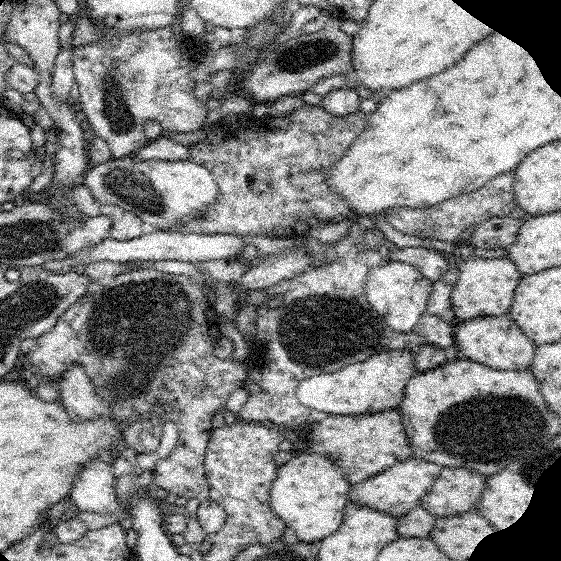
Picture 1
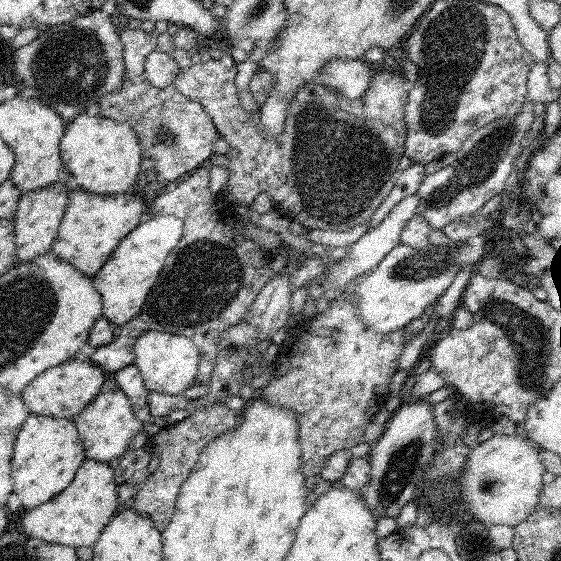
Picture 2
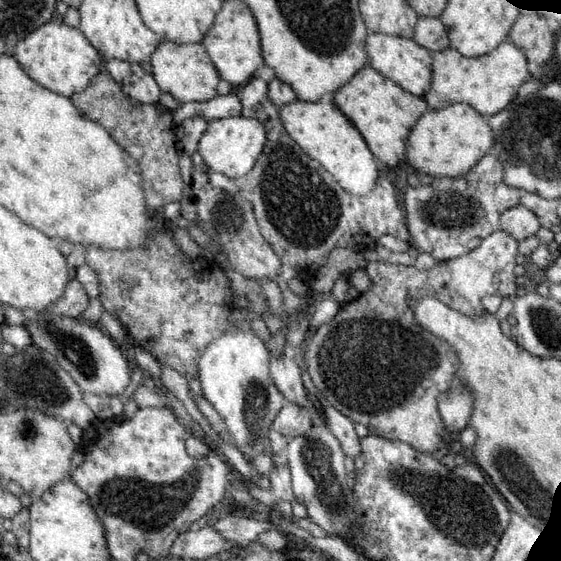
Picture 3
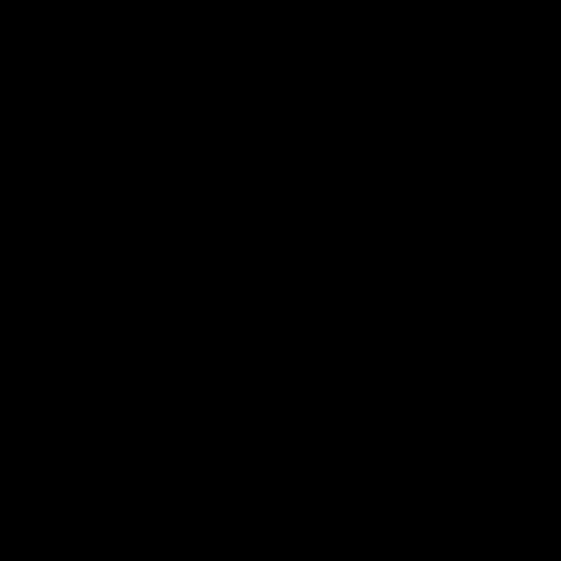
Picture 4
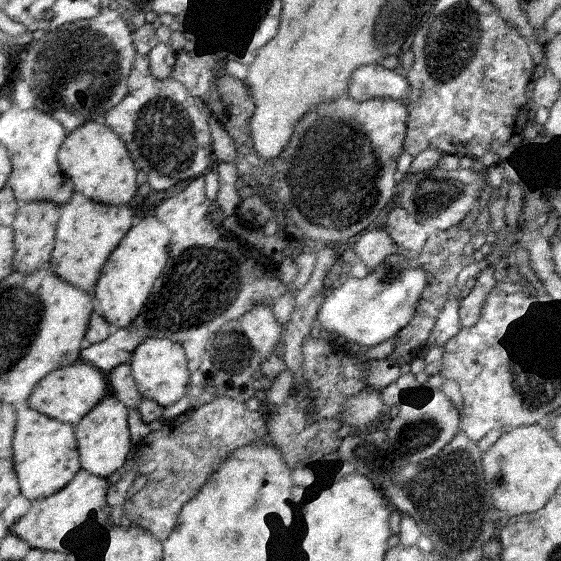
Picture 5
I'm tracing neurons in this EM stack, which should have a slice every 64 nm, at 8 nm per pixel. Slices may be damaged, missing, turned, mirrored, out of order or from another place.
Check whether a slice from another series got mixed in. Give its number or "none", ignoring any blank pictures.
none

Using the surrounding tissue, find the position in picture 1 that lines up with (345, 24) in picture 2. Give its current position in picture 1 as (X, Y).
(44, 430)

